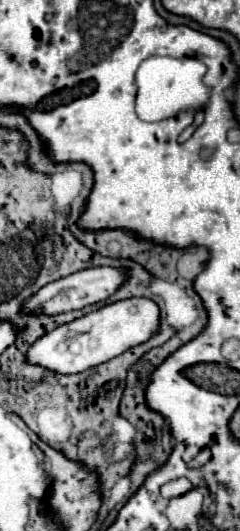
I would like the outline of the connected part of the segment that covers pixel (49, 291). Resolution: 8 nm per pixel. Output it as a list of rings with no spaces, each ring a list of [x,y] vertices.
[[[112,266],[86,268],[82,272],[76,272],[76,274],[70,274],[66,278],[60,278],[56,282],[50,282],[38,294],[34,294],[30,300],[26,300],[24,306],[26,306],[26,310],[42,312],[42,314],[60,314],[60,312],[68,312],[68,310],[78,310],[78,308],[96,304],[100,300],[106,300],[126,280],[128,280],[128,268],[112,268]]]

